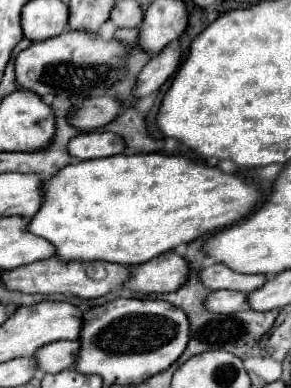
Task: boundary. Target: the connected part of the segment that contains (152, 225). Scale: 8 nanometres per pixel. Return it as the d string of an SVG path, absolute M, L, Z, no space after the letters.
M163 153L113 155L105 159L71 163L49 181L43 181L41 191L43 203L33 219L29 219L27 231L47 239L55 247L55 257L65 263L109 261L119 265L139 265L177 245L233 225L249 215L261 201L259 187L245 177L223 173L219 167L193 163L181 155Z

